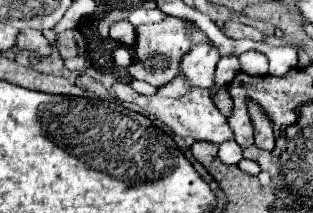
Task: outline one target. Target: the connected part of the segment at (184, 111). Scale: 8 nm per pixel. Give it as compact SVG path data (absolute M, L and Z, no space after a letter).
M187 78L171 80L169 84L159 88L159 92L155 96L141 96L129 84L123 84L123 82L113 84L113 92L123 102L131 102L131 104L139 104L139 106L147 108L153 118L157 118L163 124L167 124L169 128L173 128L173 132L181 138L207 140L213 144L223 144L227 140L235 140L233 130L231 130L227 118L221 118L221 112L217 110L215 102L211 98L211 92L207 88L195 88Z

